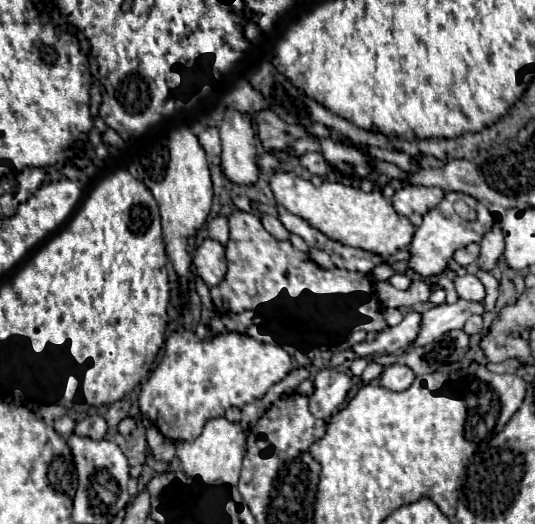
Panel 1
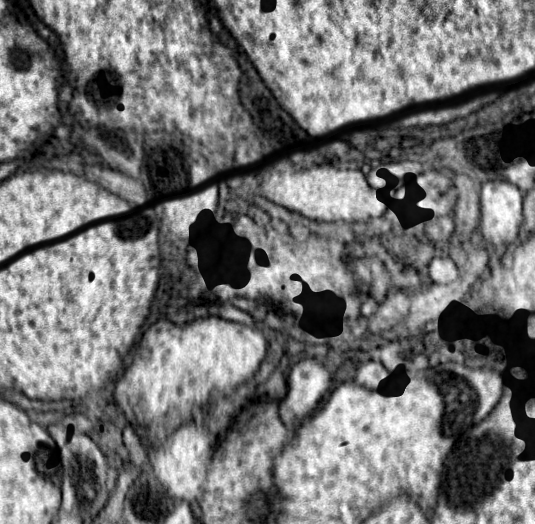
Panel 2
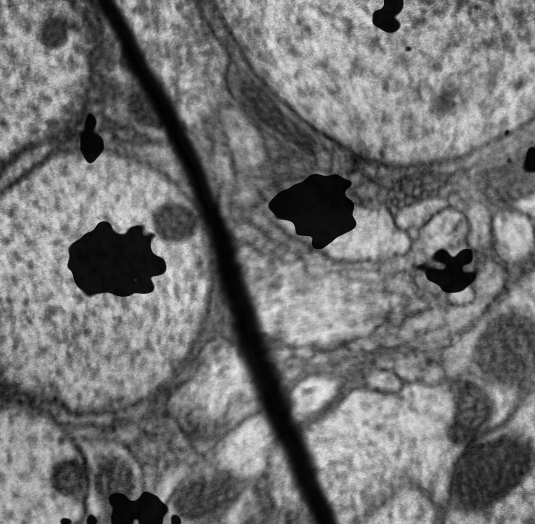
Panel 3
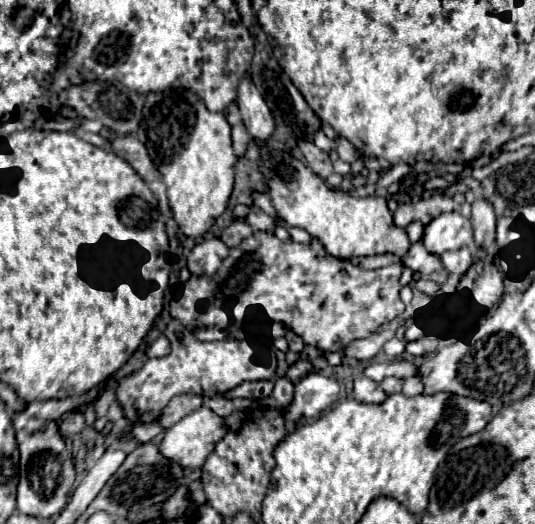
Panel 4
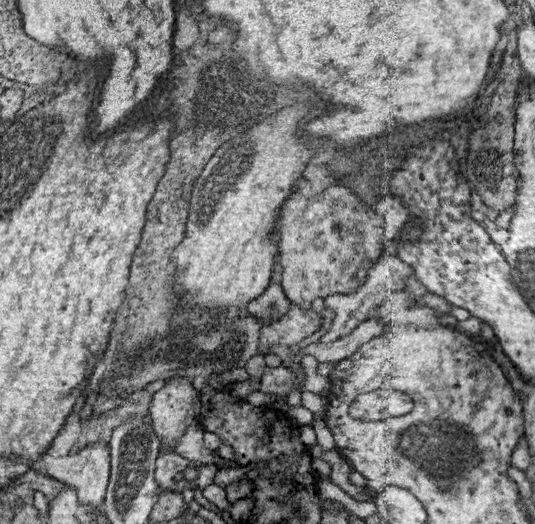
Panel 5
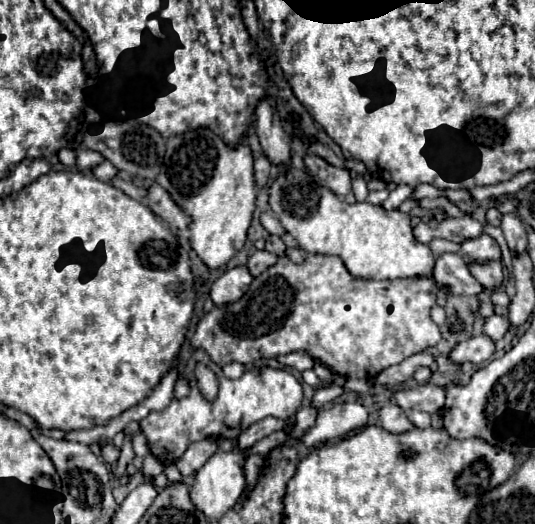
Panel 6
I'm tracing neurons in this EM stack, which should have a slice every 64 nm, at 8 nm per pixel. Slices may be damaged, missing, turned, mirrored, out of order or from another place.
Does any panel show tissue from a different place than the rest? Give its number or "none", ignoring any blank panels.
5

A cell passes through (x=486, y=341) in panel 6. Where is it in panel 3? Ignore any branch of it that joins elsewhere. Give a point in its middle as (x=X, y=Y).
(x=431, y=320)

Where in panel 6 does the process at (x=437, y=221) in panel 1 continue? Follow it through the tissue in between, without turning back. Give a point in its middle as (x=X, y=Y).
(x=487, y=248)

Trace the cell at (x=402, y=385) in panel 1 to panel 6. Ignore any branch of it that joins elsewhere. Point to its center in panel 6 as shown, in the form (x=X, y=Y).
(x=393, y=420)

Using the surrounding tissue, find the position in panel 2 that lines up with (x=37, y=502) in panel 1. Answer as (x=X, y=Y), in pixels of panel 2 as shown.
(x=27, y=493)

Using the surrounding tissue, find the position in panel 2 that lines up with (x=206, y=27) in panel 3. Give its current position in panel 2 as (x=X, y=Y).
(x=215, y=39)

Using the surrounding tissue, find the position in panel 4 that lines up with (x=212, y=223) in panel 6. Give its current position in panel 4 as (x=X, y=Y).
(x=191, y=179)

